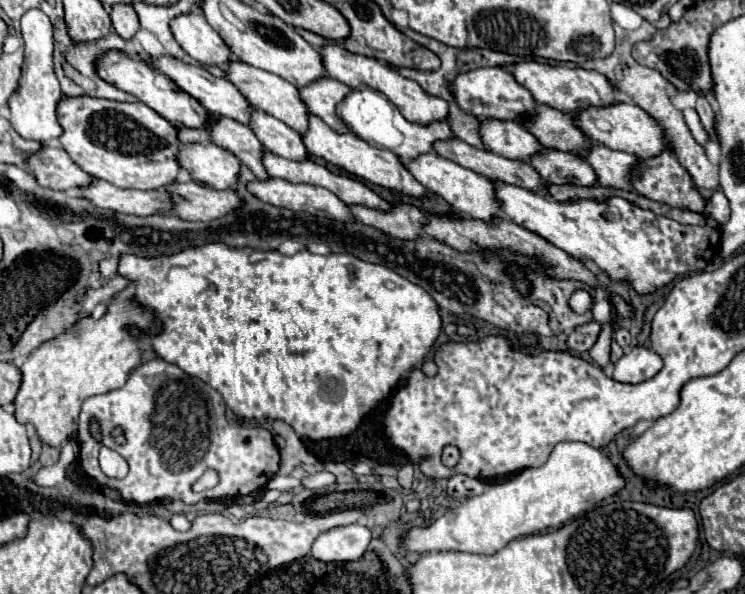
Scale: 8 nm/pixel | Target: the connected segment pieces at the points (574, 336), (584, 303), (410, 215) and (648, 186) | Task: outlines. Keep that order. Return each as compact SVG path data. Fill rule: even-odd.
M587 322L587 324L575 328L575 330L569 334L567 346L569 346L573 352L579 352L579 354L581 354L581 352L587 352L587 350L595 344L595 340L597 340L597 336L599 336L599 330L601 330L601 326L599 326L597 322Z
M577 290L573 296L571 296L571 308L579 314L583 314L587 308L591 306L591 296L585 292L585 290Z
M399 204L393 208L395 212L371 212L371 208L351 206L351 212L359 222L381 230L389 238L419 240L423 226L429 222L429 216L409 204Z
M669 150L663 152L663 154L659 154L659 156L655 156L655 158L651 158L651 160L639 162L637 174L633 176L631 184L633 184L633 188L635 188L641 196L645 196L645 198L649 198L649 200L655 200L655 202L661 202L661 204L667 204L667 206L671 206L671 208L681 208L681 210L691 210L691 212L703 214L703 210L705 210L705 206L707 206L705 198L703 198L703 196L699 194L699 190L695 188L695 184L693 184L691 176L689 176L689 172L677 162L675 154L669 152Z

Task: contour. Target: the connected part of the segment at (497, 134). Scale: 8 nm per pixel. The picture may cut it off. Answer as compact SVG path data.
M485 118L483 124L483 144L489 146L491 152L501 154L511 160L527 162L531 156L543 152L543 144L531 136L529 130L519 122L501 122Z

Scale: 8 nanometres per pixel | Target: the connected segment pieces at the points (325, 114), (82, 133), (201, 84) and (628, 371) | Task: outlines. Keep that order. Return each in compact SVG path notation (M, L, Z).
M333 78L319 80L319 84L309 84L307 88L299 90L299 94L301 94L303 102L309 106L311 114L319 116L323 122L327 122L339 134L349 132L349 128L343 124L343 120L339 120L339 114L337 114L337 106L345 100L345 96L349 92L351 92L349 86L345 86Z
M65 96L59 102L57 116L59 116L59 124L63 126L63 136L59 138L63 148L85 172L89 172L99 180L107 180L119 188L153 190L175 184L179 172L183 170L179 166L181 142L177 138L177 126L173 126L169 120L165 120L161 114L157 114L153 108L149 108L143 102L129 104L129 102L113 102L113 100L89 98L89 96L77 96L77 98Z
M163 56L163 58L153 58L153 68L161 70L163 74L167 74L183 92L195 96L209 112L215 112L215 114L221 114L225 118L233 118L241 124L249 124L251 122L251 114L255 110L255 106L243 96L243 92L229 80L225 78L215 78L211 76L205 68L201 66L189 66L177 58L169 58L169 56Z
M635 346L615 364L613 380L625 384L639 384L653 378L661 370L661 366L663 362L653 350L645 346Z

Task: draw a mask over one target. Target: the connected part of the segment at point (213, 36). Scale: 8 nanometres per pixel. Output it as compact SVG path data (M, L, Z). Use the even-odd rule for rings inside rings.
M199 12L177 16L171 22L171 30L177 44L203 66L227 66L237 60L225 40L211 28L211 24L207 24L205 16Z

